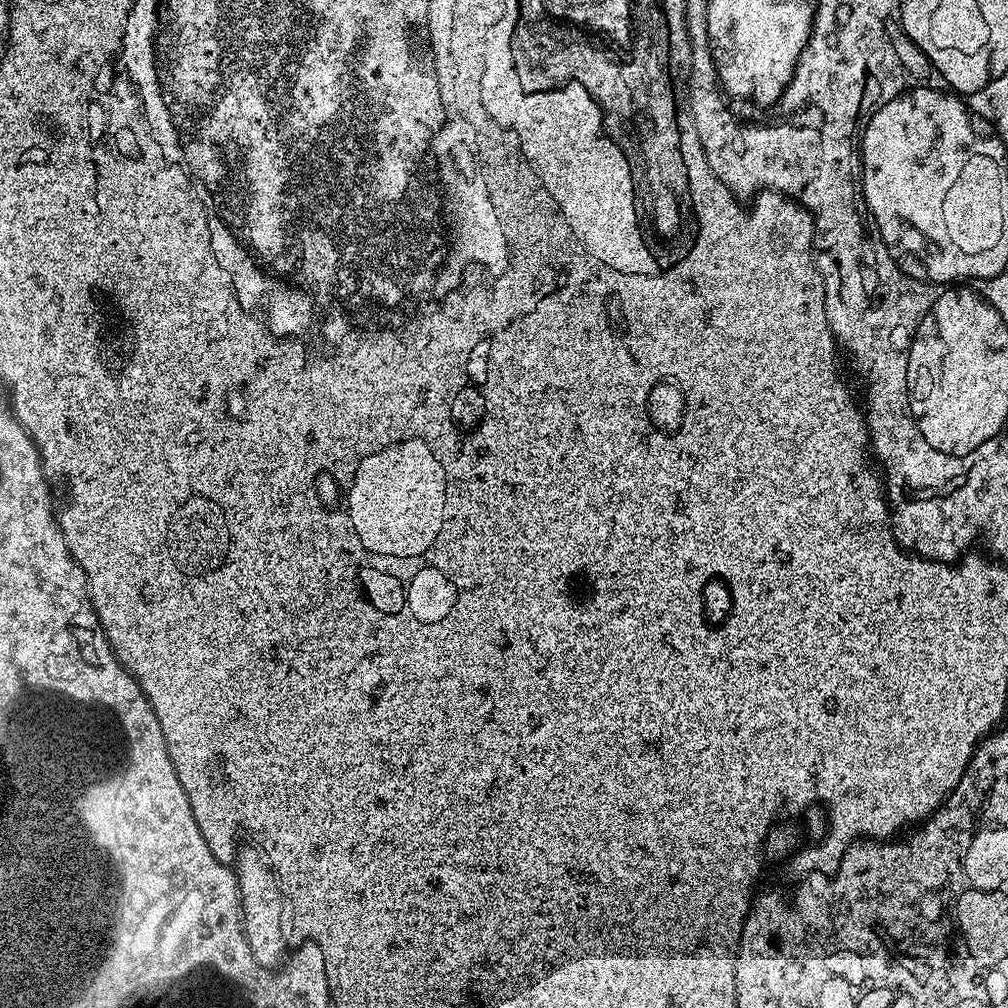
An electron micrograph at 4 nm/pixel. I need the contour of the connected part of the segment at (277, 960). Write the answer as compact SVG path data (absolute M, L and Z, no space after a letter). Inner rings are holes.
M244 846L236 853L234 871L239 887L240 913L247 945L259 965L277 969L285 961L288 952L283 922L286 900L280 884L273 871L270 871L264 856L252 846Z

